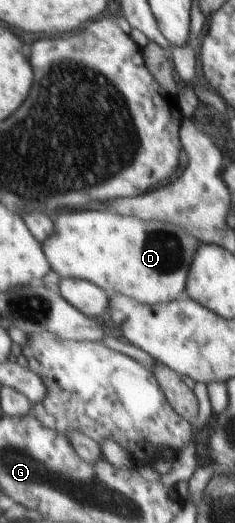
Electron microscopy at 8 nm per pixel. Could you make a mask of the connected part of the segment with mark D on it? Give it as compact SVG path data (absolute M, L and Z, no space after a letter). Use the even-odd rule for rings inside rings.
M78 209L58 213L54 230L41 245L51 269L63 278L81 278L104 289L110 297L121 294L142 304L162 304L178 298L185 291L186 277L200 243L185 228L158 221L122 216L113 210Z

